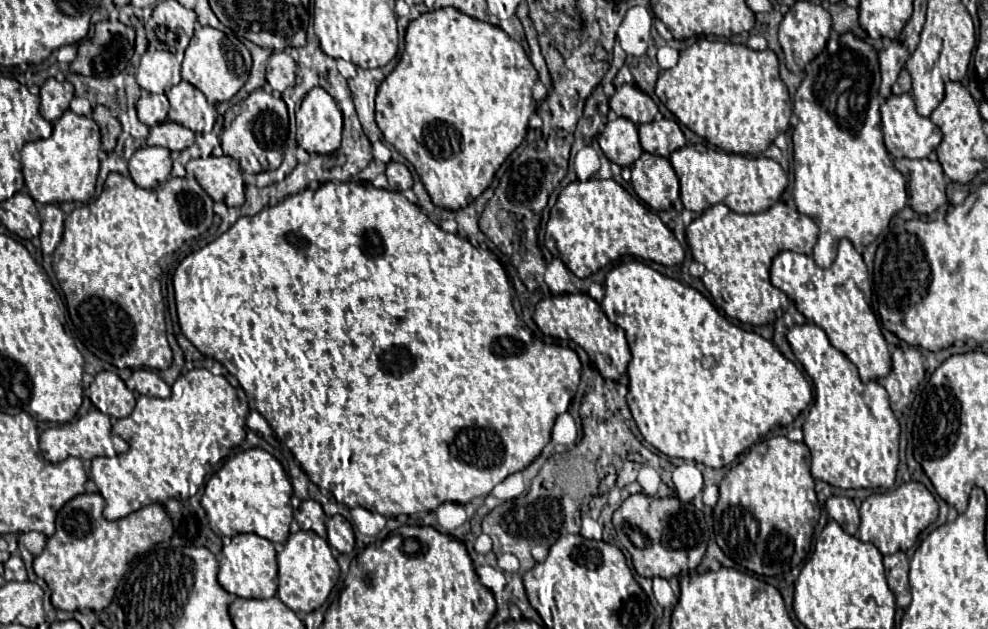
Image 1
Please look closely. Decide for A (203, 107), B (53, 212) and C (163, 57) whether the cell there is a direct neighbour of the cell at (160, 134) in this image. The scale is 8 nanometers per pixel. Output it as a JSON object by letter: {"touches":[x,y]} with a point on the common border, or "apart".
{"A":{"touches":[183,125]},"B":"apart","C":"apart"}

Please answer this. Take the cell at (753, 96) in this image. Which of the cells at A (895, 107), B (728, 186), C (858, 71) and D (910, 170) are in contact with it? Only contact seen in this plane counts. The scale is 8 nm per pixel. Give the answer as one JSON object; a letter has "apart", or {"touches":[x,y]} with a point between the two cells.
{"A":"apart","B":{"touches":[726,151]},"C":{"touches":[792,104]},"D":"apart"}

